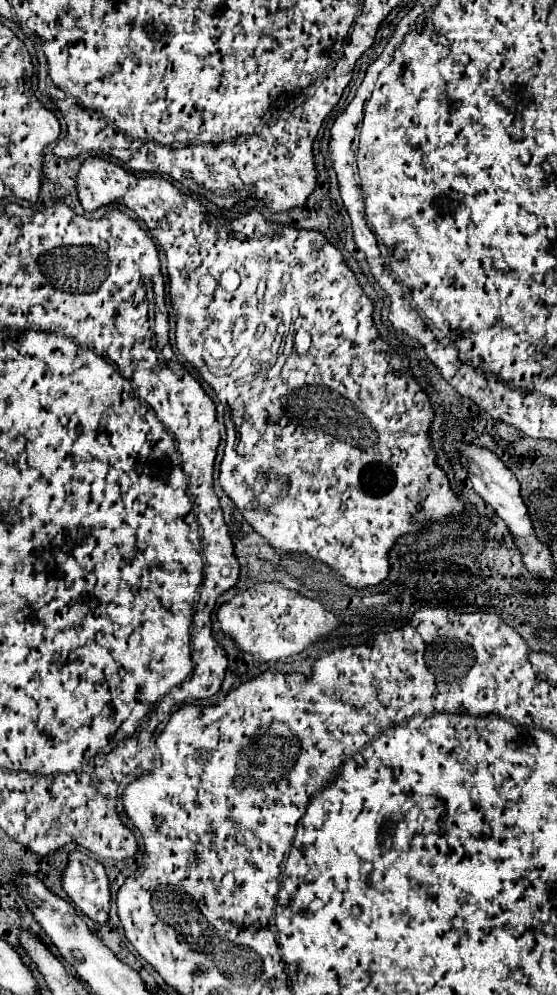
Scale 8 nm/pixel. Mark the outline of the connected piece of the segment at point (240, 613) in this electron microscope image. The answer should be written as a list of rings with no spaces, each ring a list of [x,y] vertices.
[[[256,582],[252,588],[236,594],[228,604],[218,608],[218,622],[222,632],[232,636],[242,652],[252,652],[258,660],[294,656],[342,626],[340,618],[328,612],[320,602],[304,598],[286,590],[282,584],[272,582]]]

